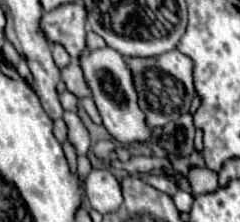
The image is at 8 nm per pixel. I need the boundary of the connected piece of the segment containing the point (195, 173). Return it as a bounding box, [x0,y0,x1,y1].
[187,167,219,195]

